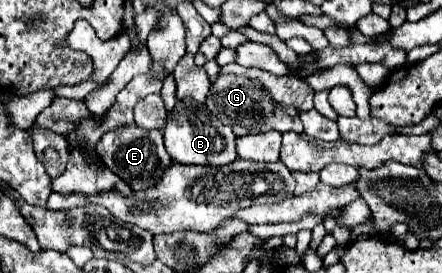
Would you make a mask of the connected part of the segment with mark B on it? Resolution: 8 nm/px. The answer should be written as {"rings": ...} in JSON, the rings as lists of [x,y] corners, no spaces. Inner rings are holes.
{"rings":[[[177,101],[167,115],[167,125],[163,129],[165,147],[173,161],[185,165],[229,165],[237,159],[235,135],[217,117],[209,117],[207,105],[197,105],[195,101]]]}

